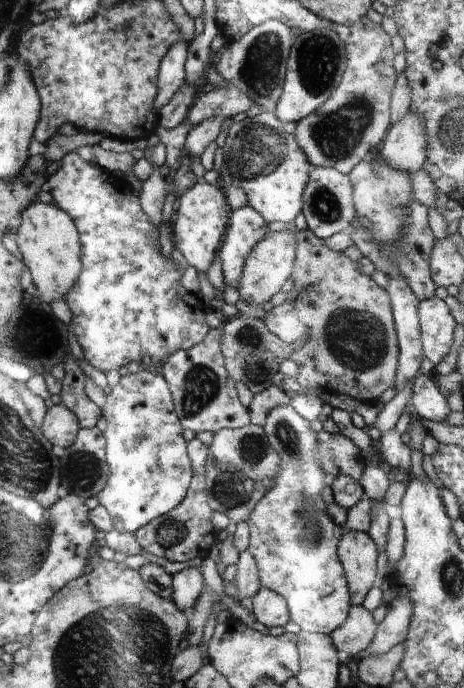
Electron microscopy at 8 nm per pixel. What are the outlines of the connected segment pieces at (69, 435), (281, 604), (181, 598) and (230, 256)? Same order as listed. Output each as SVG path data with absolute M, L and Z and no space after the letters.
M63 404L49 408L47 416L45 416L45 424L41 426L45 436L55 444L55 446L63 446L65 450L71 448L77 440L77 432L79 432L79 420L73 412L69 412L69 408L65 408Z
M263 588L253 598L253 614L267 628L287 626L291 620L289 602L285 600L285 596L279 596L277 592L273 592L269 588Z
M189 566L175 574L175 602L181 604L181 608L193 608L197 600L201 600L201 594L205 592L205 580L203 572L195 566Z
M251 206L233 212L233 220L229 222L229 232L219 254L225 284L229 284L235 290L241 290L247 260L253 248L265 236L265 216L261 216L261 212L257 212Z

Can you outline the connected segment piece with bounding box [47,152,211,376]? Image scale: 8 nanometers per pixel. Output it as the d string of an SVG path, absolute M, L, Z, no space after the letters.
M71 152L59 162L57 172L49 176L47 190L53 194L55 204L73 216L81 232L83 270L63 300L73 312L69 326L81 344L85 362L99 368L103 374L115 372L129 362L137 362L143 370L151 370L163 376L167 360L175 352L191 350L193 346L201 344L209 336L211 326L201 302L203 298L199 294L189 294L181 286L179 280L183 270L163 256L159 242L161 232L145 214L141 196L133 192L125 176L115 176L107 168L101 168L97 162L85 162L79 152Z

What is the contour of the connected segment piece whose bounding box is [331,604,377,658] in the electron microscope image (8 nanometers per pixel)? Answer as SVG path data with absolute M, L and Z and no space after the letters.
M361 604L361 606L351 606L345 624L341 624L341 628L337 628L331 636L337 652L341 650L349 658L355 658L357 652L365 650L373 642L373 632L377 632L375 620L369 614L369 610L365 610Z

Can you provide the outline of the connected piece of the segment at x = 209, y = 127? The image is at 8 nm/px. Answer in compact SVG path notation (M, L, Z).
M211 118L207 122L201 122L199 126L193 126L193 130L187 134L185 140L185 150L187 150L187 162L191 162L193 158L201 158L203 152L217 142L217 148L225 146L225 138L227 138L227 130L221 132L221 124L225 118Z

